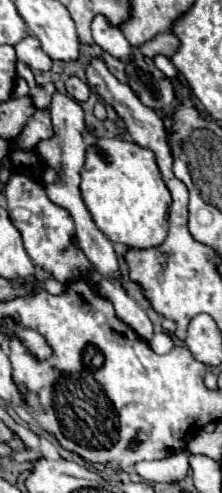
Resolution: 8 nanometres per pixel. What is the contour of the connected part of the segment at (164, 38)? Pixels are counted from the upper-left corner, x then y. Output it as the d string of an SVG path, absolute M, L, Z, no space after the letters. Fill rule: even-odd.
M160 33L156 35L154 39L150 39L148 43L142 43L138 47L138 51L144 55L144 57L156 57L156 55L164 55L164 57L172 57L178 49L180 41L176 35L172 33Z

